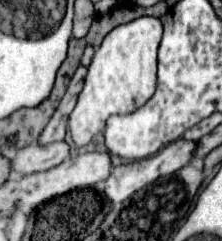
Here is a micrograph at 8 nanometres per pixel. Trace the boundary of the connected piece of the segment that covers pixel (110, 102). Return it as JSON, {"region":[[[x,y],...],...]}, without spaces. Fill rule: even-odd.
{"region":[[[141,16],[133,22],[113,28],[103,44],[97,48],[89,64],[85,86],[79,94],[77,106],[69,118],[69,130],[77,146],[87,146],[91,138],[105,130],[105,122],[113,114],[129,114],[141,108],[155,94],[157,46],[161,42],[163,26],[159,18]]]}

